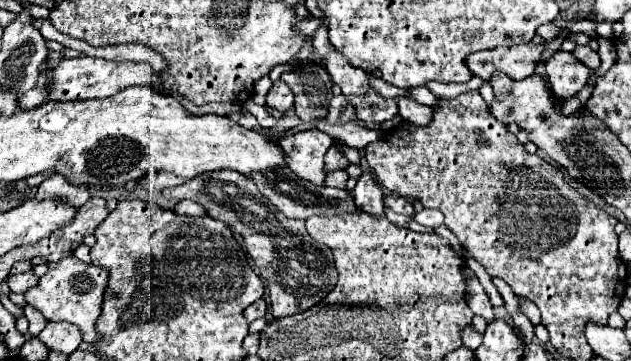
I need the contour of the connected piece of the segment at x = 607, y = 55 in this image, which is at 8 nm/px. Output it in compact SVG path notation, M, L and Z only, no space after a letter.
M599 37L599 55L601 55L601 67L595 71L597 77L603 77L605 71L615 63L615 43L607 37Z

